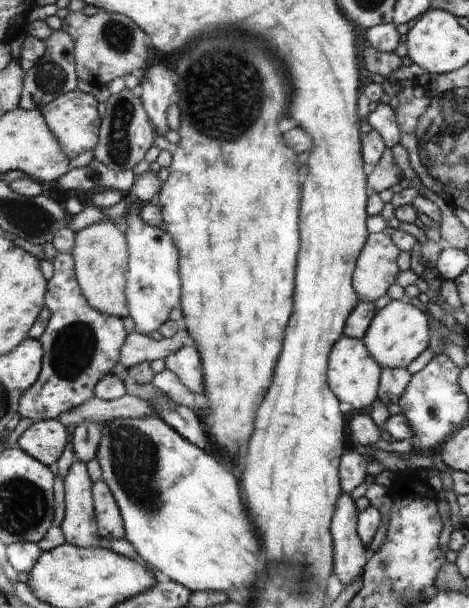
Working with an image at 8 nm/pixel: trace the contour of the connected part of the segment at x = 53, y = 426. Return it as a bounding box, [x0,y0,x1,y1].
[19,419,72,466]

